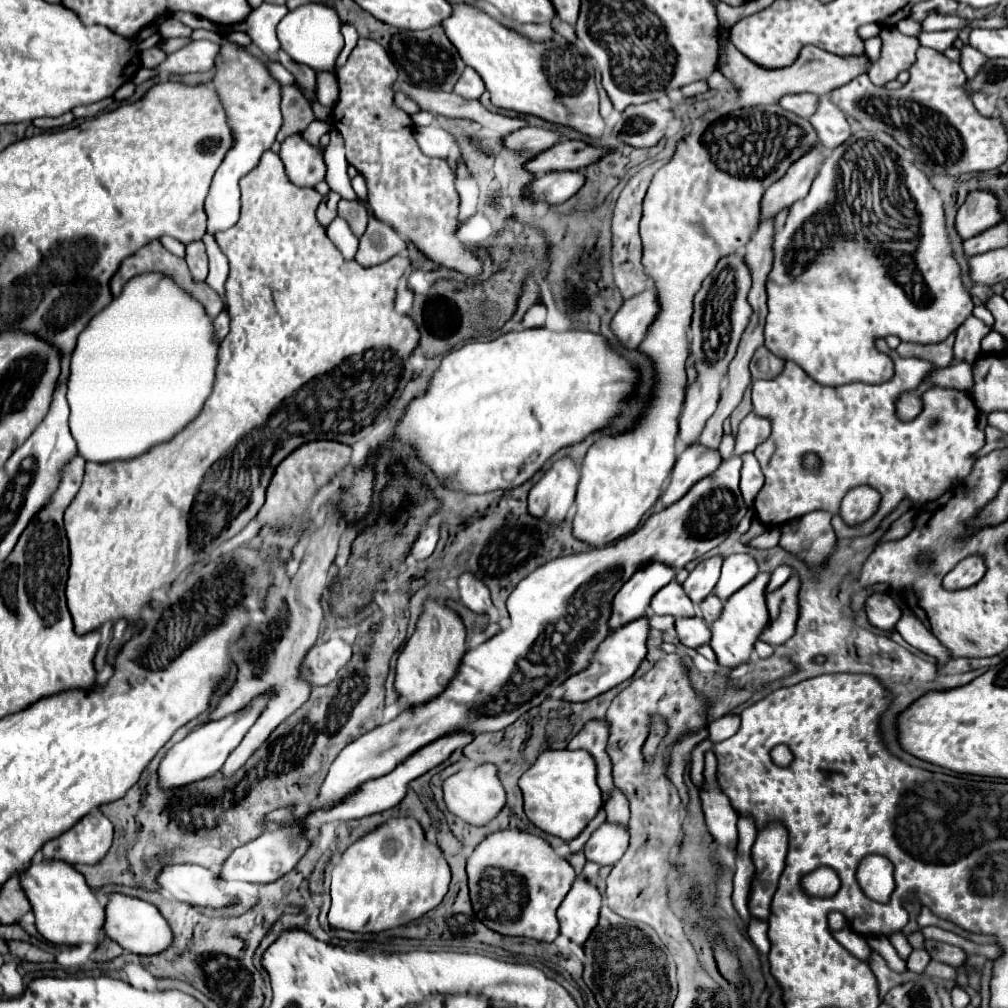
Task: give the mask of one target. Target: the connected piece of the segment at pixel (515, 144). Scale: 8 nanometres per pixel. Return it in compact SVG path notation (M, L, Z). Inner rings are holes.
M523 127L505 139L505 147L523 149L527 153L547 151L561 139L561 133L543 127Z

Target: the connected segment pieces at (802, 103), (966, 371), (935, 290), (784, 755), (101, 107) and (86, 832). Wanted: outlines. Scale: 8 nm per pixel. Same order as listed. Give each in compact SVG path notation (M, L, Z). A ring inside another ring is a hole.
M801 93L801 95L785 95L785 99L779 101L779 105L787 111L793 111L795 115L801 115L803 119L809 119L819 105L819 97L813 93Z
M955 361L947 369L937 369L933 373L933 377L923 383L923 389L929 389L931 385L971 391L973 389L973 371L971 371L971 365L965 363L965 361Z
M855 131L851 139L841 143L833 153L821 163L813 185L801 201L797 201L789 209L787 223L783 231L775 233L773 237L773 269L767 275L767 325L765 325L765 347L781 359L791 359L803 367L807 375L811 375L821 385L845 385L851 381L865 381L865 383L885 383L894 375L892 359L879 352L875 347L875 339L897 335L901 341L911 343L941 343L945 341L973 311L973 301L969 291L963 287L961 281L961 267L953 255L953 247L949 241L949 233L945 227L945 213L943 201L937 189L929 183L925 171L921 171L907 149L903 149L891 135L883 131Z
M778 745L772 749L770 752L771 759L775 765L779 767L787 767L793 760L793 754L786 745Z
M107 97L107 99L99 101L99 103L93 103L93 105L75 107L75 109L73 109L73 115L75 115L75 117L95 117L95 115L99 115L101 111L105 111L111 103L113 103L113 97Z
M93 809L71 829L49 841L43 847L43 859L97 865L109 853L113 835L111 821L99 809Z

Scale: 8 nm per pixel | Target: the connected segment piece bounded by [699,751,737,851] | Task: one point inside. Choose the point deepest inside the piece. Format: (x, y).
(720, 818)

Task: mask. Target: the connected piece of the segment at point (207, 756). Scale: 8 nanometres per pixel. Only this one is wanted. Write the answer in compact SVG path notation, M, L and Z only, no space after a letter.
M257 699L257 703L253 703L253 707L245 707L245 711L239 711L237 715L229 715L229 719L207 723L207 725L191 731L177 745L173 745L167 751L167 755L163 757L163 761L159 763L159 769L157 769L159 787L163 791L175 791L175 789L181 789L189 783L201 781L201 779L217 773L221 769L221 765L225 763L229 751L233 751L233 747L237 747L237 743L245 737L249 727L257 721L257 711L261 711L261 703L265 703L265 699Z

